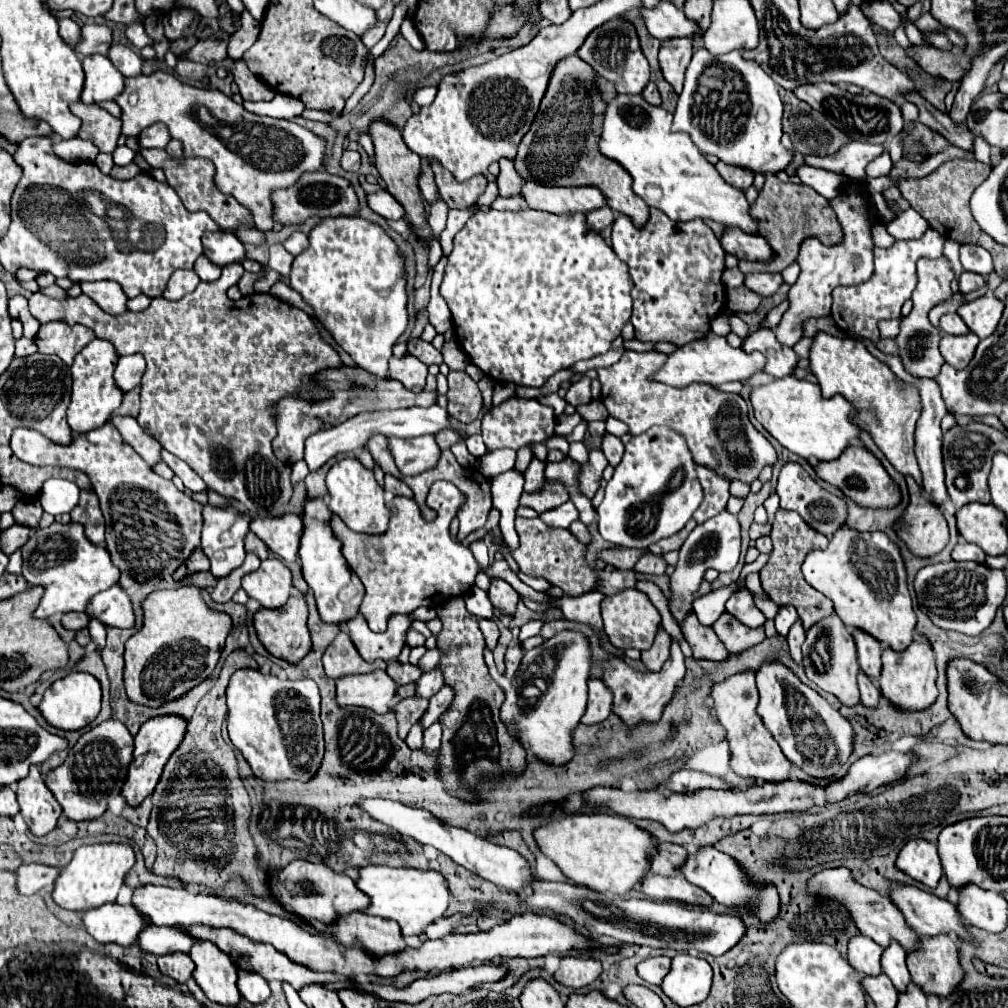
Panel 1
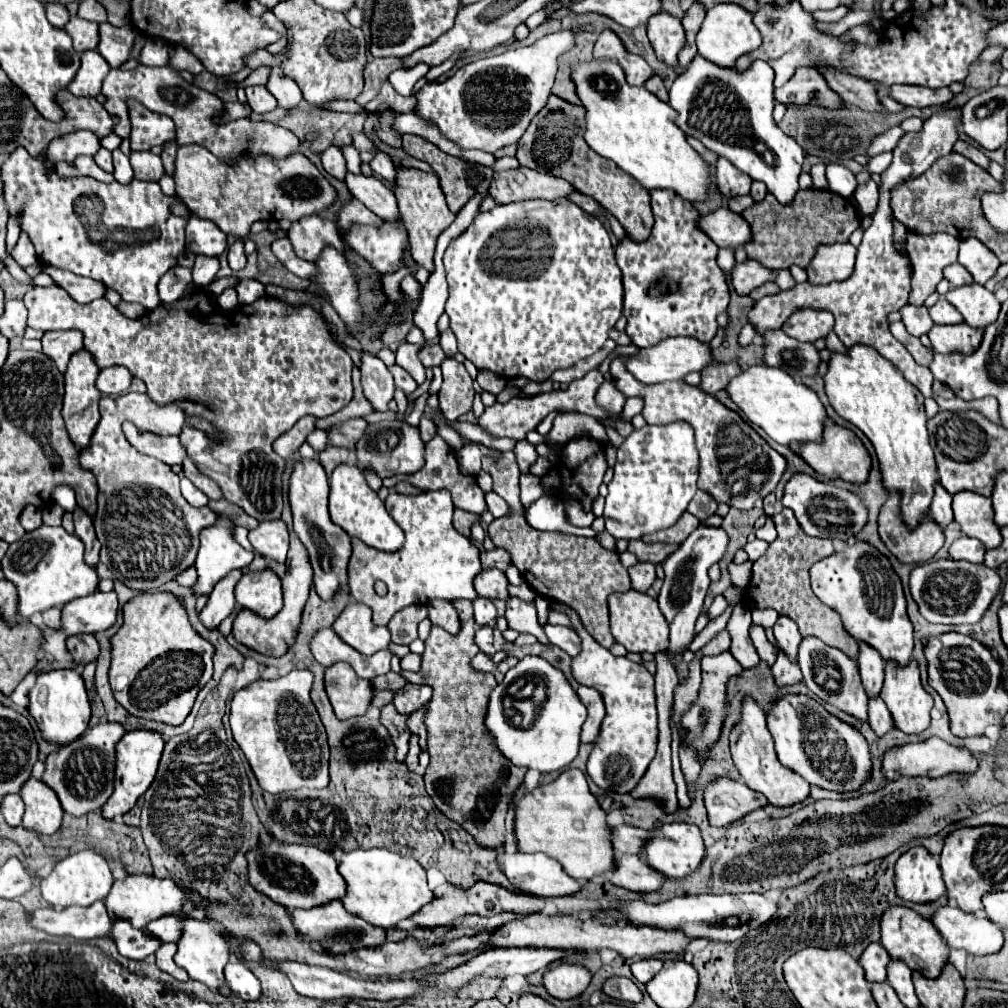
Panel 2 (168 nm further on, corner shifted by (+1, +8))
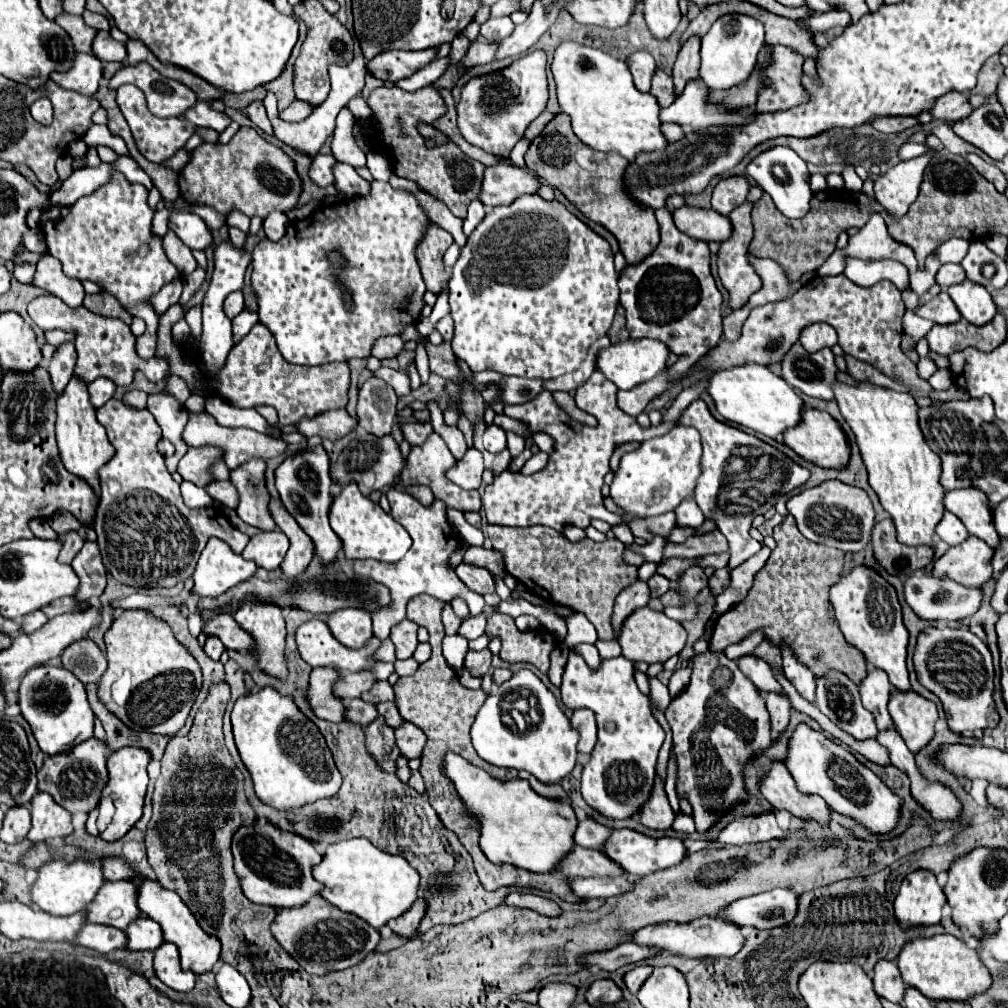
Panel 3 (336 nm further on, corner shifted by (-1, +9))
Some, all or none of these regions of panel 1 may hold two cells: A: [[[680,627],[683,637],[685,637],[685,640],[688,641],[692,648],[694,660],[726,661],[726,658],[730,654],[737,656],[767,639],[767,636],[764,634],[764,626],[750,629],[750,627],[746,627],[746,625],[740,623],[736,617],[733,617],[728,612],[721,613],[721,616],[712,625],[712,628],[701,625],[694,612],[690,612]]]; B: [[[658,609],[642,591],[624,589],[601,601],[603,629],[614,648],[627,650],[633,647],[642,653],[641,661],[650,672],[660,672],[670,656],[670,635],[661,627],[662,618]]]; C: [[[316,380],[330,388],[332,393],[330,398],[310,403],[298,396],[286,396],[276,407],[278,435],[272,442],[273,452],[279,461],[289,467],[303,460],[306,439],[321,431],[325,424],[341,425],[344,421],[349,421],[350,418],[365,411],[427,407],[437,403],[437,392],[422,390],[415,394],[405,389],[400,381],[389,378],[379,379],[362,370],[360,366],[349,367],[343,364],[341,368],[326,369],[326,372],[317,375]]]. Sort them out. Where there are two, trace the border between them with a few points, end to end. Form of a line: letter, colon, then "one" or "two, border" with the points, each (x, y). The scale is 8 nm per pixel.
A: two, border (711, 628), (721, 641), (730, 653)
B: two, border (661, 627), (653, 638), (653, 643), (647, 649), (641, 651)
C: one

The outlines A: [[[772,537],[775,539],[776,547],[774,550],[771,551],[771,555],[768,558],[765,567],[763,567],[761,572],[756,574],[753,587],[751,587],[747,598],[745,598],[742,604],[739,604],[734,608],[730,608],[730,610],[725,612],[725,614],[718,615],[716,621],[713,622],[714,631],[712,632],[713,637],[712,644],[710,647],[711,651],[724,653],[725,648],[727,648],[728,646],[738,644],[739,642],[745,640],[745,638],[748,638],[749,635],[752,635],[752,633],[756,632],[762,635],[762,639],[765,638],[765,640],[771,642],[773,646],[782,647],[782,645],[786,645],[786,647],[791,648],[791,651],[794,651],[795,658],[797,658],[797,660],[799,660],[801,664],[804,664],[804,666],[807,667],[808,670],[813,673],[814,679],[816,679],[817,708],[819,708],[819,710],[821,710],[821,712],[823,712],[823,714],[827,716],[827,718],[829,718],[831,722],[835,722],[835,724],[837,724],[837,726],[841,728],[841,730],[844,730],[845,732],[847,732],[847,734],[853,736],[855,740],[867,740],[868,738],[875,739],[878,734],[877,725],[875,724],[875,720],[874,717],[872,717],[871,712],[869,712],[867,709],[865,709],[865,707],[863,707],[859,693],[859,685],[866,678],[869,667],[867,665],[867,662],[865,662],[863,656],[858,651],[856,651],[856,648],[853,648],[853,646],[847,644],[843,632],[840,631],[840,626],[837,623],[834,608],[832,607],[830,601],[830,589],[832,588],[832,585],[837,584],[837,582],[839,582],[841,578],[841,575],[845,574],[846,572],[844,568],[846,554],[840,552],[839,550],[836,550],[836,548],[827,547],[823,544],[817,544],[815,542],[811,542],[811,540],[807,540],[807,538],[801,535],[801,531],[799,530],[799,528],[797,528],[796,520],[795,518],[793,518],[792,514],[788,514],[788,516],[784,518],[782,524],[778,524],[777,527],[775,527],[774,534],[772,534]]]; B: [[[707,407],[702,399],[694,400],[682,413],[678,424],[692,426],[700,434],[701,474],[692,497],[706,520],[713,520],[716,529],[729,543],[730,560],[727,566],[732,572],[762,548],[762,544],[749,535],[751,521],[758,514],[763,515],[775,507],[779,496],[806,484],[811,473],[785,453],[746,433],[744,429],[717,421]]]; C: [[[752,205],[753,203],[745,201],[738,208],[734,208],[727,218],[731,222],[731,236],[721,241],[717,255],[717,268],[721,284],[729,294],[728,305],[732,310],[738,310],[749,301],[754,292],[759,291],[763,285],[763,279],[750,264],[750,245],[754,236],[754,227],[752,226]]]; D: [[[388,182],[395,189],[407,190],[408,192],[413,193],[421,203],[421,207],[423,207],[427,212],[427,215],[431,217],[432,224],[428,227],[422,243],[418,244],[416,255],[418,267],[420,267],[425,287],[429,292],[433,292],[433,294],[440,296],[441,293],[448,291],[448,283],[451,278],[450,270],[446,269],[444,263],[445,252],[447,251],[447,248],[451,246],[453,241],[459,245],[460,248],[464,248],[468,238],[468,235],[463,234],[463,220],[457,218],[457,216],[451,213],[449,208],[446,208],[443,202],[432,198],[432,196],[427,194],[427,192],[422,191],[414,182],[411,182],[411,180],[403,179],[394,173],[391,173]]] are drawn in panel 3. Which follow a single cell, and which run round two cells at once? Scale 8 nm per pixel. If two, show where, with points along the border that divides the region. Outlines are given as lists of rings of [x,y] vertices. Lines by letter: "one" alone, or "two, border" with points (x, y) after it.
A: two, border (816, 679), (830, 669), (836, 669), (858, 685)
B: one
C: one
D: two, border (432, 223), (435, 222), (441, 226), (454, 240)

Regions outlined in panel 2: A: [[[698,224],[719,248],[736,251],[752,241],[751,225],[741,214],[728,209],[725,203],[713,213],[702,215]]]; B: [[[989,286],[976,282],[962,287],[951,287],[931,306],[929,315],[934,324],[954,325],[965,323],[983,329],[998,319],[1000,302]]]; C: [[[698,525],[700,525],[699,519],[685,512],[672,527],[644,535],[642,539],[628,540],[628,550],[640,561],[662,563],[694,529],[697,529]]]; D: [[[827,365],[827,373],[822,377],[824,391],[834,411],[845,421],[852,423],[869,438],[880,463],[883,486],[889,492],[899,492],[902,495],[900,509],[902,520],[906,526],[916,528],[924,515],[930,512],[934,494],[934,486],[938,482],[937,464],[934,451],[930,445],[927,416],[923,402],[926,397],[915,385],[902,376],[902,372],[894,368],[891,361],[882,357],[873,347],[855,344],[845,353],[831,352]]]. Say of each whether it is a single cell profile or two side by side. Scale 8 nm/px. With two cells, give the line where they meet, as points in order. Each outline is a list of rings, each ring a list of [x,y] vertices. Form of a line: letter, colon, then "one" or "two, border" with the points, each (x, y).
A: one
B: two, border (943, 296), (961, 315), (961, 319), (964, 322)
C: two, border (641, 539), (646, 542), (669, 542), (677, 546)
D: one

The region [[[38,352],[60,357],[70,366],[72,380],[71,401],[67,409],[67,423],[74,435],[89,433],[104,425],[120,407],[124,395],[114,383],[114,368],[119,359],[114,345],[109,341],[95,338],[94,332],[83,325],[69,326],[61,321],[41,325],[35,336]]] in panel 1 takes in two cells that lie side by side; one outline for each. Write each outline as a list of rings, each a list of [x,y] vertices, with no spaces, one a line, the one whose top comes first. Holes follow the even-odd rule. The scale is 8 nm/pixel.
[[[61,321],[41,325],[35,336],[38,352],[60,357],[63,363],[72,366],[74,357],[95,339],[94,332],[83,325],[69,326]]]
[[[95,338],[86,348],[81,349],[74,357],[70,366],[72,380],[71,401],[67,409],[67,423],[74,435],[89,433],[104,425],[120,407],[124,395],[119,392],[114,383],[114,368],[119,356],[114,350],[114,345],[109,341]]]

